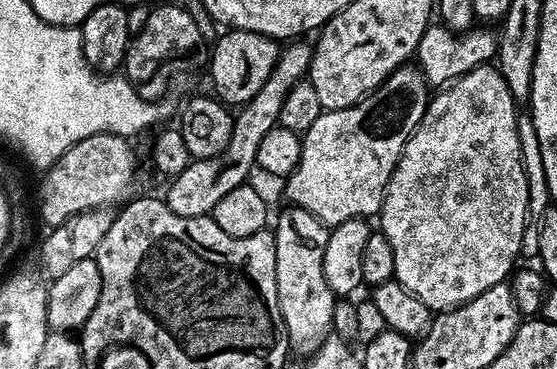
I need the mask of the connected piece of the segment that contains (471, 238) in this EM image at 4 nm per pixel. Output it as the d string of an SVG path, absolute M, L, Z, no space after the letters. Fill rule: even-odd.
M492 63L480 65L437 93L429 100L420 126L390 175L378 214L379 232L386 235L394 251L394 280L418 295L433 314L456 309L501 284L513 272L516 257L521 256L522 235L530 223L528 184L516 122L518 102L499 68Z

